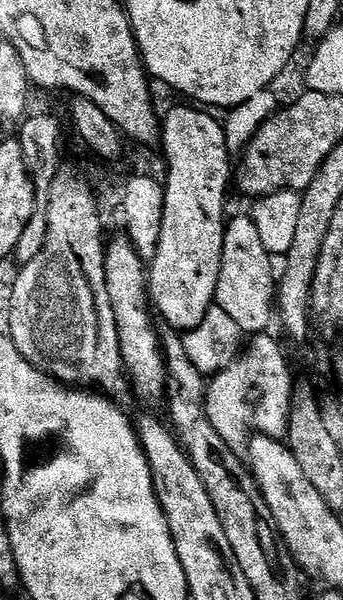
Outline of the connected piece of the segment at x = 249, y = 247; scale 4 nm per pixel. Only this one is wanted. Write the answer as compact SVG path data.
M251 215L233 216L227 221L224 250L221 251L220 276L217 278L215 305L235 319L245 335L264 331L274 320L273 259L260 239L260 232Z

